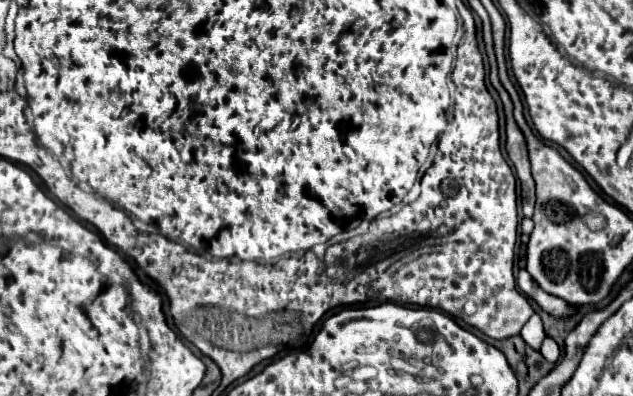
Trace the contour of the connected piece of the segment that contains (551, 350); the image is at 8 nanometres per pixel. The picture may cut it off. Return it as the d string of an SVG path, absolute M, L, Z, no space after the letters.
M546 336L540 348L542 356L551 363L557 363L561 357L559 345L550 337Z

